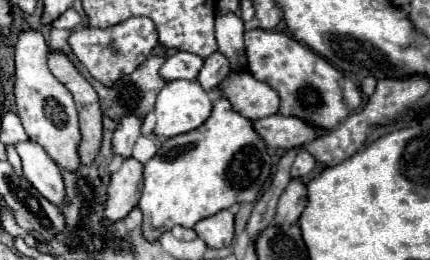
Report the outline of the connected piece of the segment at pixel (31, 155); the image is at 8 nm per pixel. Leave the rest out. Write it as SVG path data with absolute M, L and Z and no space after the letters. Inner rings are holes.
M32 140L18 142L16 152L22 158L24 178L52 204L64 206L64 180L58 164L44 152L44 148Z

